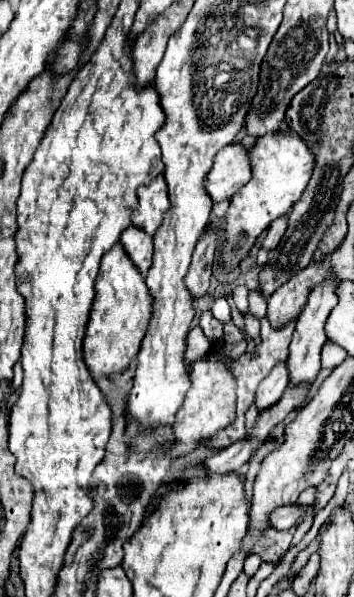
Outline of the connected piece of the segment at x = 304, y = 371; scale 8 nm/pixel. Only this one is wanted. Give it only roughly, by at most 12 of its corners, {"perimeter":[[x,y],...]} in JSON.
{"perimeter":[[337,281],[313,289],[289,345],[289,385],[311,385],[321,369],[325,321]]}

